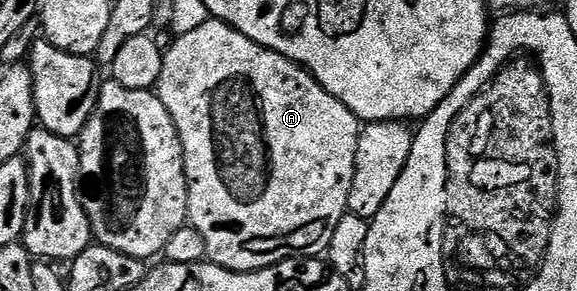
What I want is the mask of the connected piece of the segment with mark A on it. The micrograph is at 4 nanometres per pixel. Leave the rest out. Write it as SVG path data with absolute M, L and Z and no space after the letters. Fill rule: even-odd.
M209 19L196 28L196 31L175 36L172 41L174 42L171 43L170 49L168 45L162 59L156 92L164 107L168 107L168 115L172 115L178 128L186 168L190 208L188 221L196 231L200 231L200 235L204 235L207 258L213 264L230 269L234 273L252 273L255 269L266 269L270 265L278 265L281 261L289 261L299 255L305 255L310 259L321 258L330 248L336 223L340 223L342 216L348 212L346 204L352 191L352 175L356 171L356 147L360 132L358 117L351 109L344 107L340 99L336 99L326 90L310 70L302 68L276 51L256 44L222 21Z

